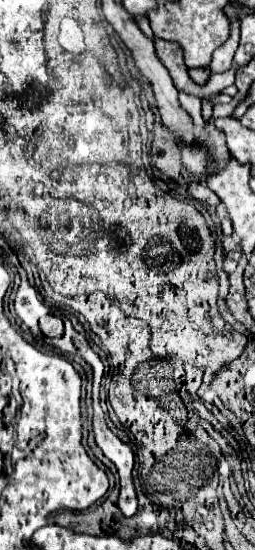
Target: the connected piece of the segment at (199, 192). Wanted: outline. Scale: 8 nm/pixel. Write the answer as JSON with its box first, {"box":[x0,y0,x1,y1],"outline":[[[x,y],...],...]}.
{"box":[188,181,220,205],"outline":[[[192,181],[190,183],[190,187],[188,187],[188,191],[190,191],[190,195],[194,197],[194,199],[198,199],[200,203],[206,203],[206,205],[218,205],[220,203],[220,197],[214,193],[214,191],[210,191],[204,183],[200,183],[200,181]]]}

